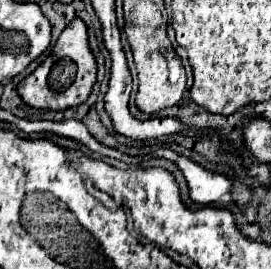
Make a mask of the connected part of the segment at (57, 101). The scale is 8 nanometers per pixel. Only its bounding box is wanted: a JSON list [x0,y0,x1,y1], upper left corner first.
[18,18,98,110]

